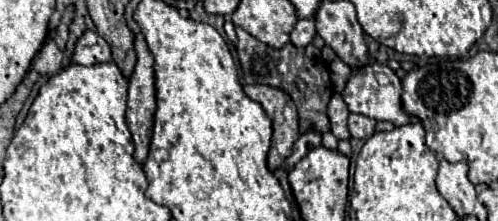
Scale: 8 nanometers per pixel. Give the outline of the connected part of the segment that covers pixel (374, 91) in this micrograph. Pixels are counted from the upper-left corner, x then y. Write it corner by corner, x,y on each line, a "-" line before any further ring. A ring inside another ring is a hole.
373,63
373,65
367,65
367,67
353,71
353,75
347,81
347,87
343,91
343,101
351,113
361,113
361,115
371,117
375,121
391,121
393,125
399,127
399,125
405,125
407,121
419,121
417,117
407,115
403,111
401,93
403,93
403,87
401,87
399,77
387,65

